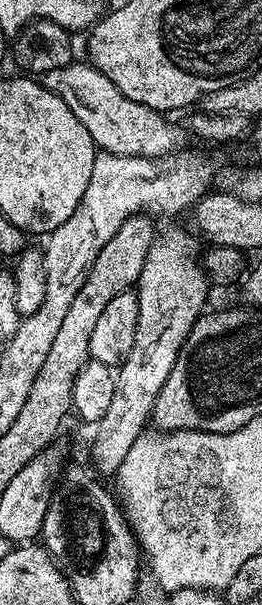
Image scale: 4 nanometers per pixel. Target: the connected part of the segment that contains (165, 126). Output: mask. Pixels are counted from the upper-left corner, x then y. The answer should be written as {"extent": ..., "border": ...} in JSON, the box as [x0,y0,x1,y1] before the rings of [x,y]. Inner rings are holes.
{"extent":[39,61,186,158],"border":[[[74,61],[63,65],[63,69],[51,69],[39,82],[46,87],[75,117],[79,117],[83,129],[91,133],[94,144],[107,152],[123,156],[143,156],[145,158],[164,158],[186,146],[181,131],[173,123],[168,123],[166,116],[153,111],[139,101],[131,101],[97,67],[88,61]]]}

